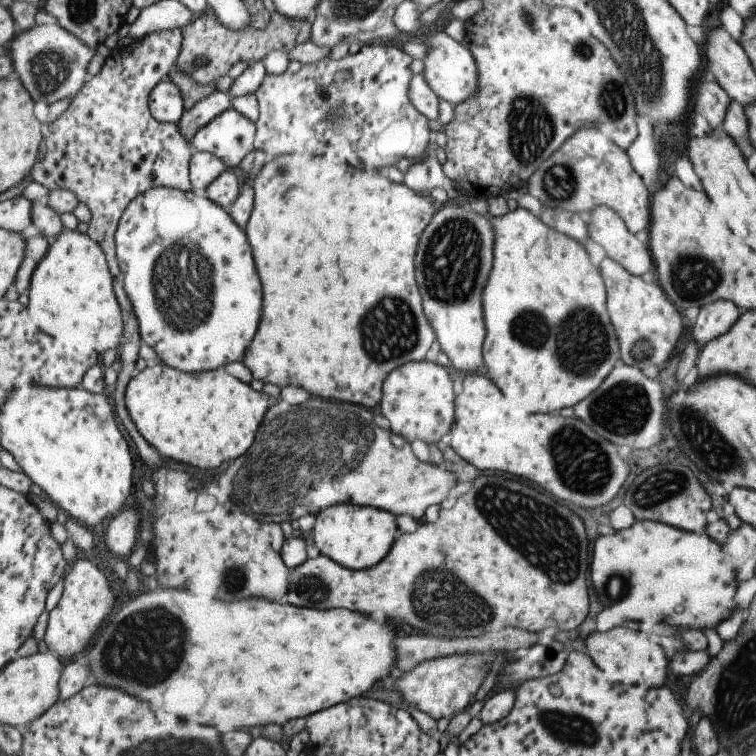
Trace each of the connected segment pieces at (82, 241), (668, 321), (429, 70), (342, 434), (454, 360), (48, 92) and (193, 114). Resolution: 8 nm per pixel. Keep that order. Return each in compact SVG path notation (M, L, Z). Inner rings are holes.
M64 229L35 269L28 296L29 314L36 318L37 326L52 336L61 350L65 350L65 354L73 356L75 350L89 350L87 354L100 355L107 350L119 352L126 328L123 310L114 289L114 276L102 246L87 233Z
M604 257L600 263L601 274L605 274L604 286L609 286L609 318L621 344L620 356L623 364L643 368L645 362L651 366L662 366L665 358L674 352L681 334L682 312L671 304L657 282L649 277L635 275L613 259Z
M445 31L431 33L424 41L430 47L428 53L422 60L424 63L423 74L429 86L435 91L440 99L445 99L453 106L461 104L465 99L474 97L478 91L478 78L480 76L477 68L476 58L472 50L465 42L457 42Z
M311 397L305 403L300 405L291 405L285 400L273 405L270 411L265 415L261 425L261 430L257 431L257 438L253 448L249 450L249 454L245 454L241 460L241 466L237 468L237 460L231 462L227 470L218 478L216 488L222 492L222 498L231 498L237 503L247 518L247 526L253 522L269 522L269 524L279 524L280 522L290 523L293 519L299 520L305 514L318 515L323 509L336 504L354 504L359 506L372 506L381 510L388 510L393 514L402 514L412 516L422 522L425 516L425 510L429 506L441 504L443 500L447 500L449 492L459 484L457 474L450 472L444 466L439 464L423 462L415 456L414 450L411 450L409 444L405 444L403 448L395 446L391 440L391 430L383 429L377 426L377 411L370 409L368 406L358 405L356 402L335 401L323 397Z
M449 202L440 206L439 212L433 217L420 240L421 254L416 254L417 282L421 286L421 294L425 294L425 314L433 322L433 326L437 326L438 342L456 372L475 373L484 363L487 330L483 290L488 284L494 263L494 242L494 230L485 215L477 214L469 204L455 207Z
M58 22L48 25L33 25L18 34L10 42L10 55L14 70L18 72L34 100L43 100L48 105L80 93L89 79L87 66L93 58L93 51L79 38L65 30Z
M215 91L199 101L193 108L186 110L178 125L190 144L200 128L207 126L222 112L231 109L231 98L226 92Z

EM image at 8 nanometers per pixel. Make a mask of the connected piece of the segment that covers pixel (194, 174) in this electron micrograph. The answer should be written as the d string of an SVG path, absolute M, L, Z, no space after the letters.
M194 153L190 165L190 179L193 183L192 190L204 193L206 188L229 168L223 159L211 153Z

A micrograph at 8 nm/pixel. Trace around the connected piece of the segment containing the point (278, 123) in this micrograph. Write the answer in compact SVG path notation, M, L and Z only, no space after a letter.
M375 43L361 45L359 52L340 59L327 57L313 64L292 60L283 74L266 73L256 91L260 117L256 122L254 148L265 152L268 159L303 152L331 152L331 156L343 156L355 166L381 171L385 171L391 164L395 166L401 158L415 162L428 157L431 152L427 148L433 140L433 132L429 131L428 118L417 110L409 96L414 75L411 72L413 59L401 47Z

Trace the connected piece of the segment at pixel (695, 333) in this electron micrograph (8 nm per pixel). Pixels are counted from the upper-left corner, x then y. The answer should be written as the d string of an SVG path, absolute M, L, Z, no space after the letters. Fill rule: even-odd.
M717 300L717 302L698 307L698 315L691 328L691 336L701 347L723 334L725 330L729 330L729 326L733 324L737 316L739 316L737 308L727 300Z

